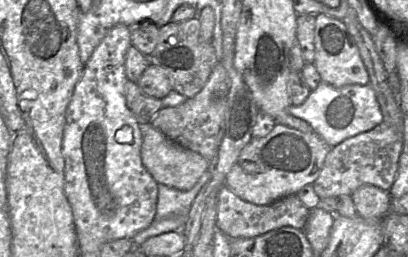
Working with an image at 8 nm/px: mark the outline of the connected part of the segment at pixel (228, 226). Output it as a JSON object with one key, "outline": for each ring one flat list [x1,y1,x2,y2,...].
{"outline":[[224,185,217,194,216,226,229,238,252,238,284,226,303,229,310,211,296,195,286,196,268,205,256,205,240,199]]}

